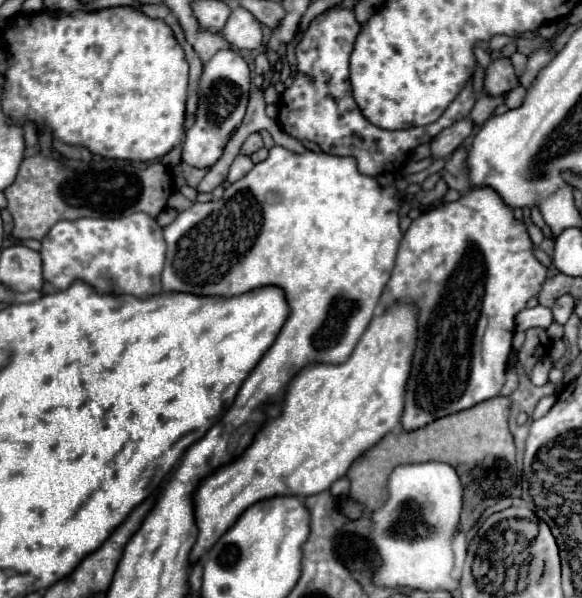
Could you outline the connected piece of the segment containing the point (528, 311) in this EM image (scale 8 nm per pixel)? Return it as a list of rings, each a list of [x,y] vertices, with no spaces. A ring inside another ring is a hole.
[[[536,306],[536,308],[524,308],[516,316],[516,330],[528,330],[528,328],[548,328],[552,324],[552,312],[550,308]]]

